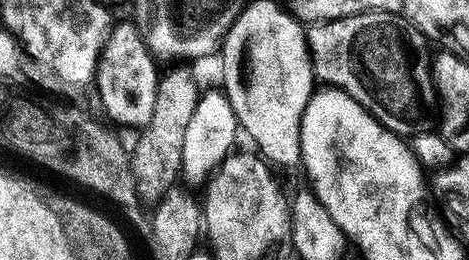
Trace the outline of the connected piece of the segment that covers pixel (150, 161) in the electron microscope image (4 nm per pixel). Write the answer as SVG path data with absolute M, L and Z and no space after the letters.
M178 65L175 71L170 71L158 80L158 96L156 105L152 109L152 121L148 121L146 127L141 128L138 144L132 147L130 167L134 171L134 187L139 200L147 199L151 205L161 201L168 192L179 182L182 169L182 154L184 153L184 129L188 129L188 121L192 121L192 113L196 109L200 98L200 90L194 84L194 79L185 71L185 66Z

